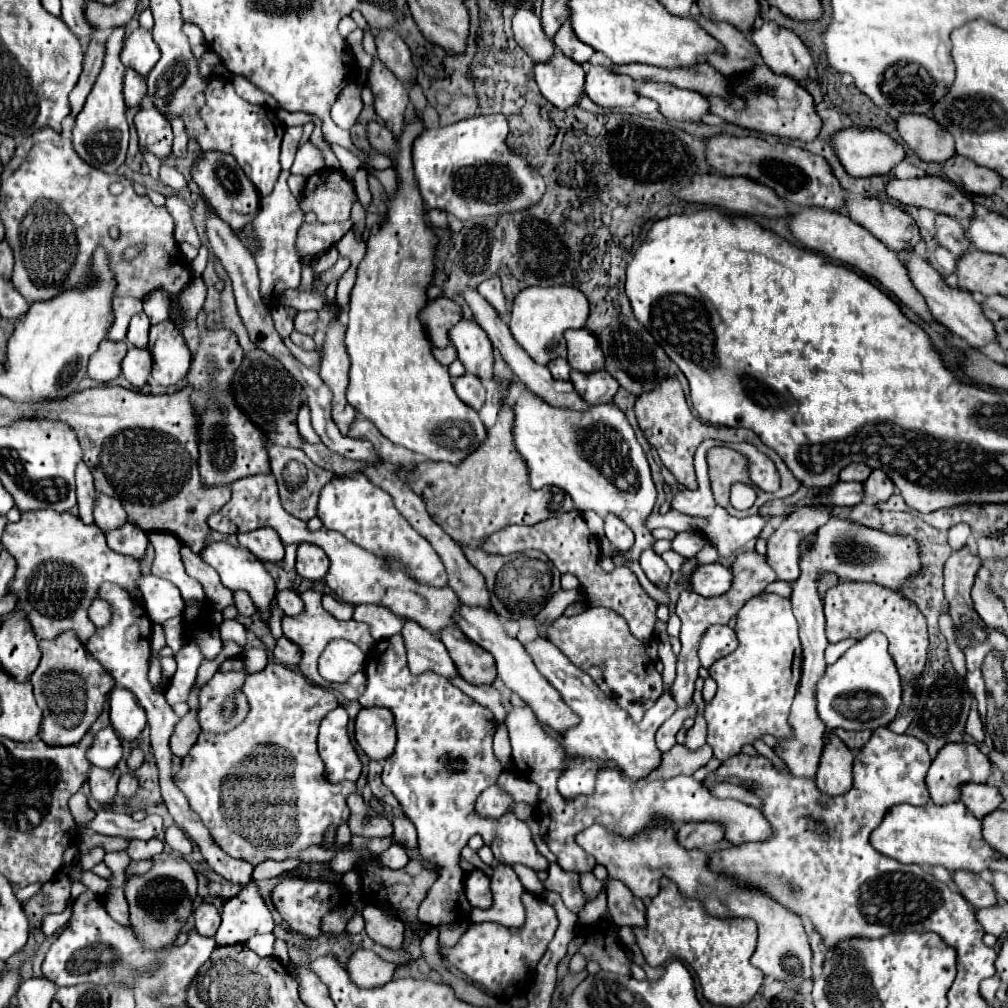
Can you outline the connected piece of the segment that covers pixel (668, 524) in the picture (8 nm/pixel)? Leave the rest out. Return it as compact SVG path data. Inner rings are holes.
M670 509L666 514L652 513L646 521L646 527L650 531L656 528L670 528L674 529L676 533L687 531L692 529L702 529L706 526L707 521L705 519L688 517L688 515L682 515L674 509Z

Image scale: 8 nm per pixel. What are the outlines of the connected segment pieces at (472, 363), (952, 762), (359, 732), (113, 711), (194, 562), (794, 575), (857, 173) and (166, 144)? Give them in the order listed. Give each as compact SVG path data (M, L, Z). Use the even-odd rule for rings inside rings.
M460 319L448 333L450 343L458 351L458 359L468 373L476 377L492 377L492 343L486 331L474 319Z
M946 743L946 747L942 747L942 751L938 751L938 755L934 757L934 761L926 773L926 787L930 791L930 799L936 805L942 805L942 803L950 803L950 801L958 801L960 799L958 791L964 783L986 783L990 773L992 773L990 761L984 757L984 753L976 745Z
M368 707L360 709L354 729L356 743L374 761L388 759L396 745L396 727L390 709Z
M114 687L110 693L110 723L114 731L128 739L134 741L140 731L146 727L146 715L134 699L134 693L124 689L124 687Z
M182 545L180 555L182 555L182 561L184 561L186 571L188 571L194 579L198 579L198 581L202 583L202 587L204 587L204 591L206 591L206 597L208 597L208 601L212 603L214 609L224 611L226 607L234 607L234 595L232 595L232 591L226 589L226 587L220 583L218 573L216 573L210 565L202 563L202 559L200 559L194 551L190 551L190 547L186 547L186 545Z
M802 507L802 511L790 513L770 537L766 561L780 581L792 583L800 577L800 541L828 523L828 513L830 511L810 511L808 507Z
M852 125L848 129L836 131L830 139L830 145L832 145L836 157L840 159L842 167L852 177L870 177L870 175L888 173L896 163L900 163L904 159L904 149L878 129L864 129L864 127Z
M142 107L136 117L134 125L138 131L138 141L148 151L152 151L158 159L166 159L172 153L172 127L168 119L154 107Z

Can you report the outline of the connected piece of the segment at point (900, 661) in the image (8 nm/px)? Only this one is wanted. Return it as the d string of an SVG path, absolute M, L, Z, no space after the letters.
M846 581L832 587L826 593L824 615L826 615L826 637L830 643L838 643L842 639L862 639L870 631L882 631L890 641L890 655L898 667L904 689L898 715L916 707L914 679L922 673L928 659L928 631L926 631L926 617L920 613L914 601L878 583Z

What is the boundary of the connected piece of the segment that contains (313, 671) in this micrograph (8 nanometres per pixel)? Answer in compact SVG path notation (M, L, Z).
M308 589L304 593L300 593L302 601L304 601L304 613L300 617L284 617L282 621L282 629L284 629L284 637L288 637L292 643L296 643L302 651L302 659L298 663L298 669L304 677L308 677L312 683L316 683L318 687L324 687L324 689L332 689L332 691L338 691L342 693L348 701L356 699L362 691L364 691L364 683L366 683L366 677L364 673L358 673L358 675L352 675L348 681L344 683L330 683L326 679L320 677L318 673L318 659L322 655L322 651L326 649L326 645L332 641L332 639L346 639L354 645L358 645L362 651L367 654L370 651L370 647L374 645L374 639L368 631L368 627L364 627L362 623L356 623L356 621L336 621L330 613L324 611L322 607L322 593L318 593L316 589Z

